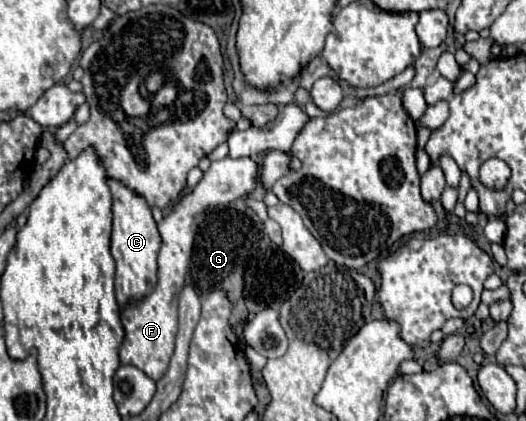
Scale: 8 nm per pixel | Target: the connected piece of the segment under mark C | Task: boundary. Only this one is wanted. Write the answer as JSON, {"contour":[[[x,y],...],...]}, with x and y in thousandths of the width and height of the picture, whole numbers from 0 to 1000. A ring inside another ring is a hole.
{"contour":[[[203,423],[211,466],[215,466],[215,556],[211,556],[211,608],[222,627],[219,656],[219,694],[226,727],[238,727],[249,708],[272,708],[291,689],[298,670],[298,599],[306,584],[306,561],[298,551],[298,532],[289,513],[287,494],[276,470],[253,461],[245,442],[222,432],[219,423]]]}

